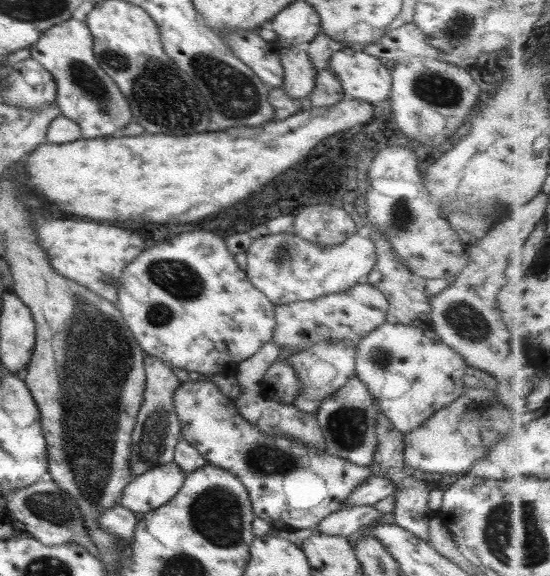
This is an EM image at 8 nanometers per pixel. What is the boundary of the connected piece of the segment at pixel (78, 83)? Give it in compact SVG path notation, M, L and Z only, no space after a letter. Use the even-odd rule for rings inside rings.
M69 18L62 21L42 34L30 49L30 56L37 60L48 72L52 73L57 84L56 105L60 115L74 121L81 130L81 138L118 137L122 130L131 122L132 112L119 86L102 70L93 53L93 37L84 21Z

